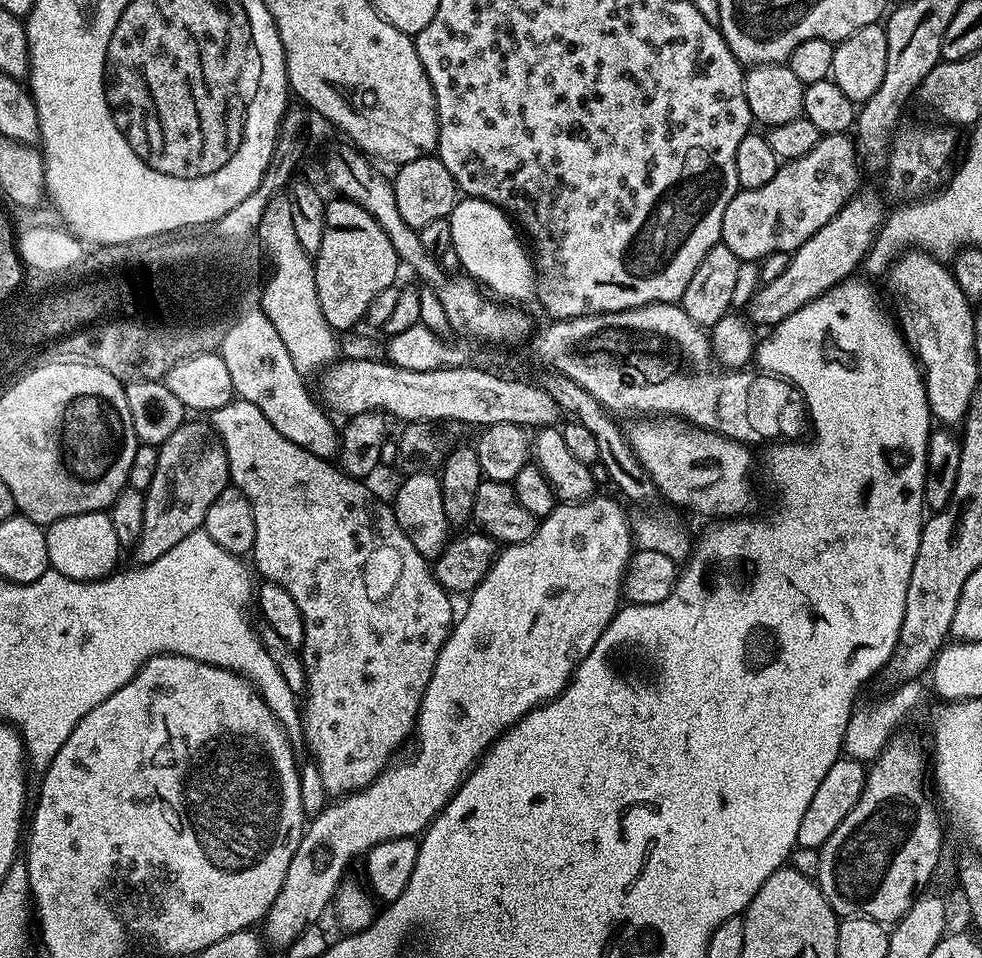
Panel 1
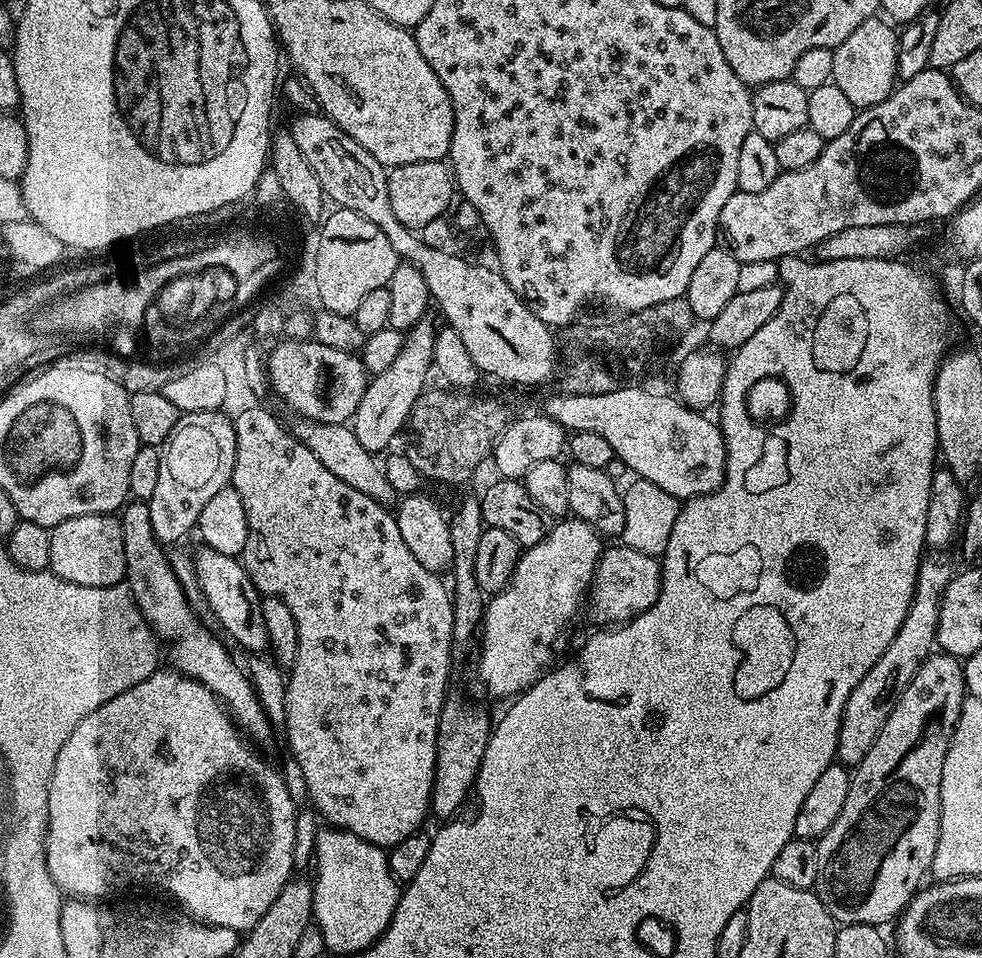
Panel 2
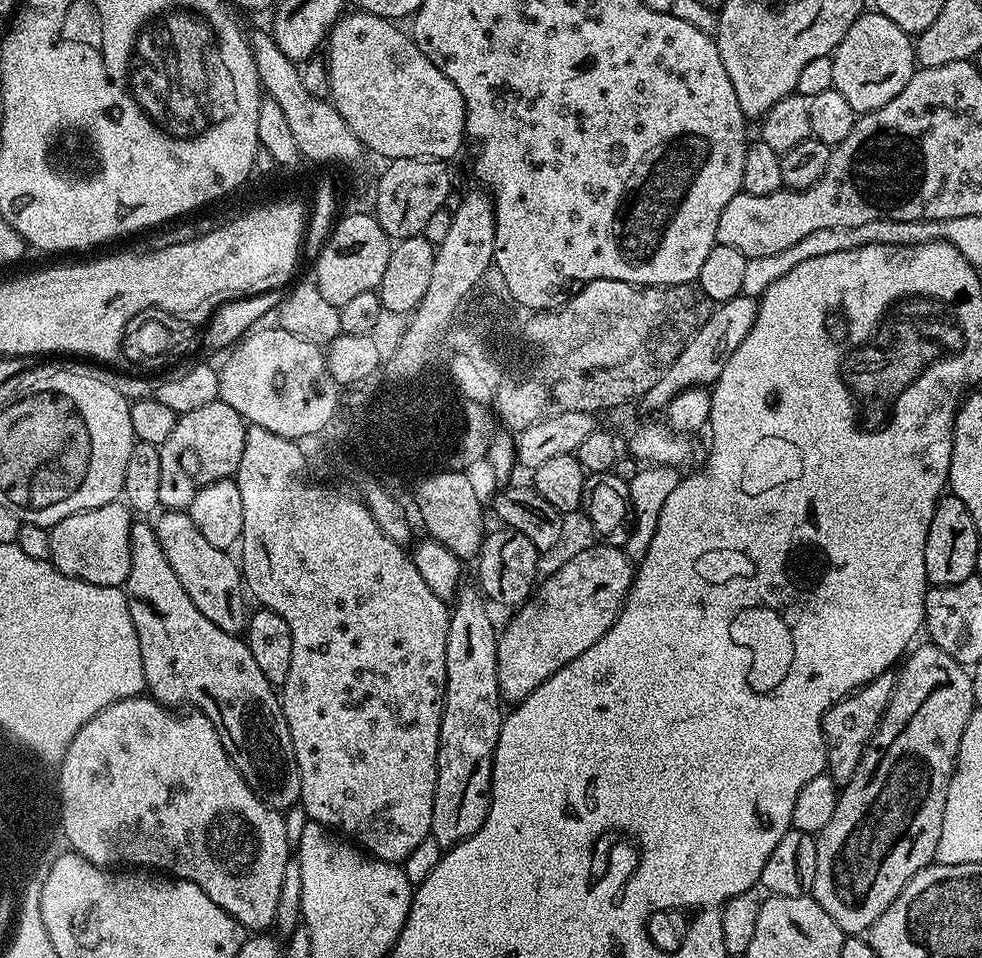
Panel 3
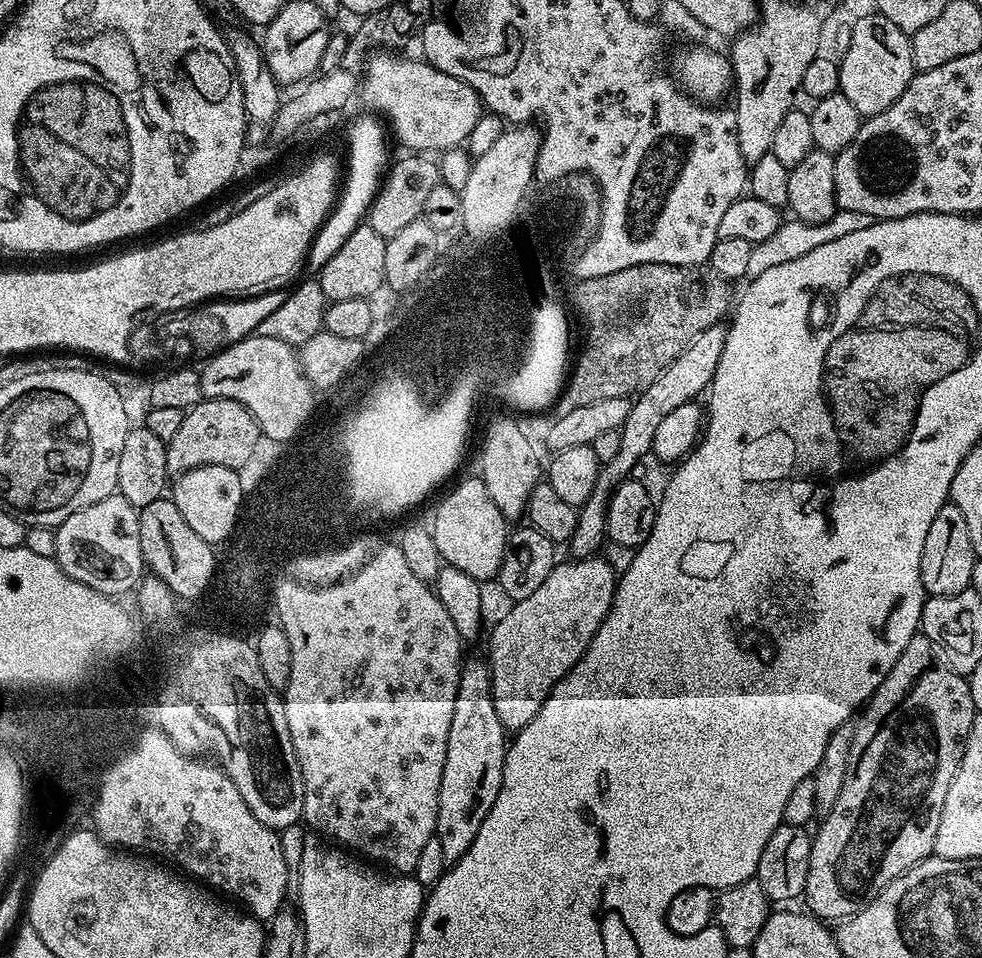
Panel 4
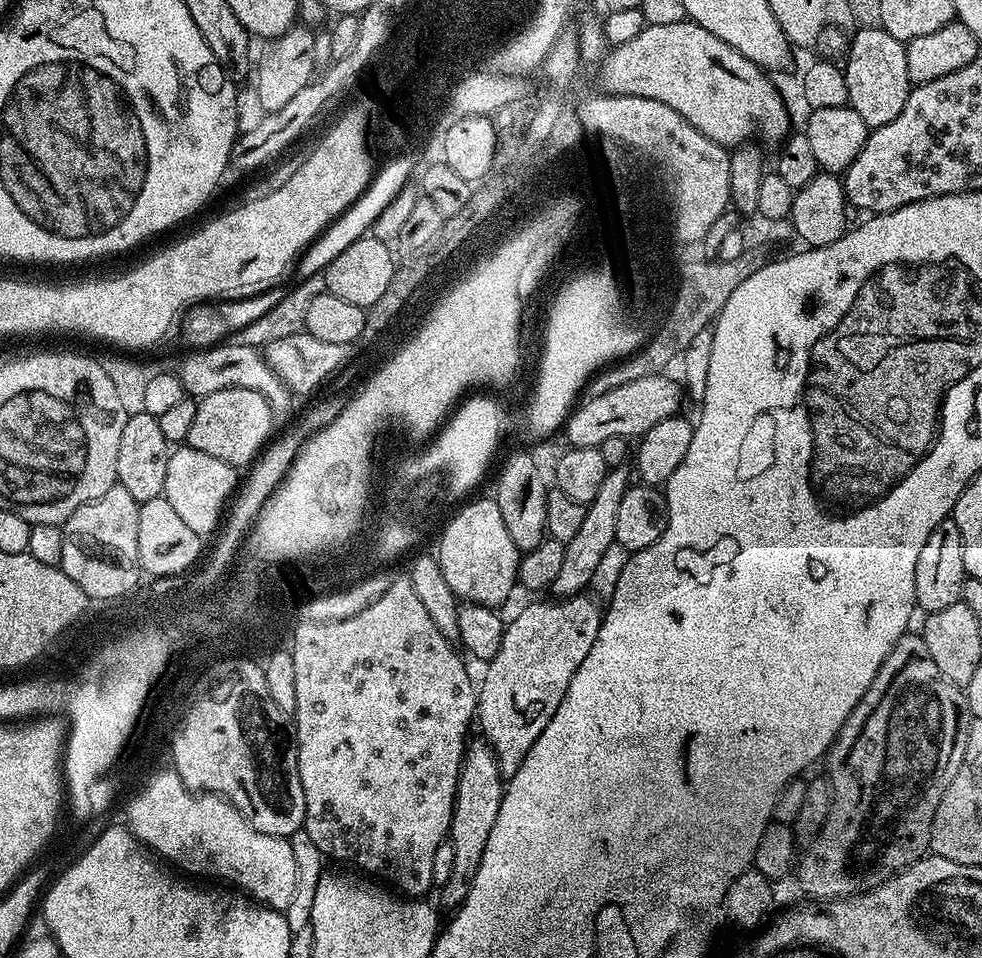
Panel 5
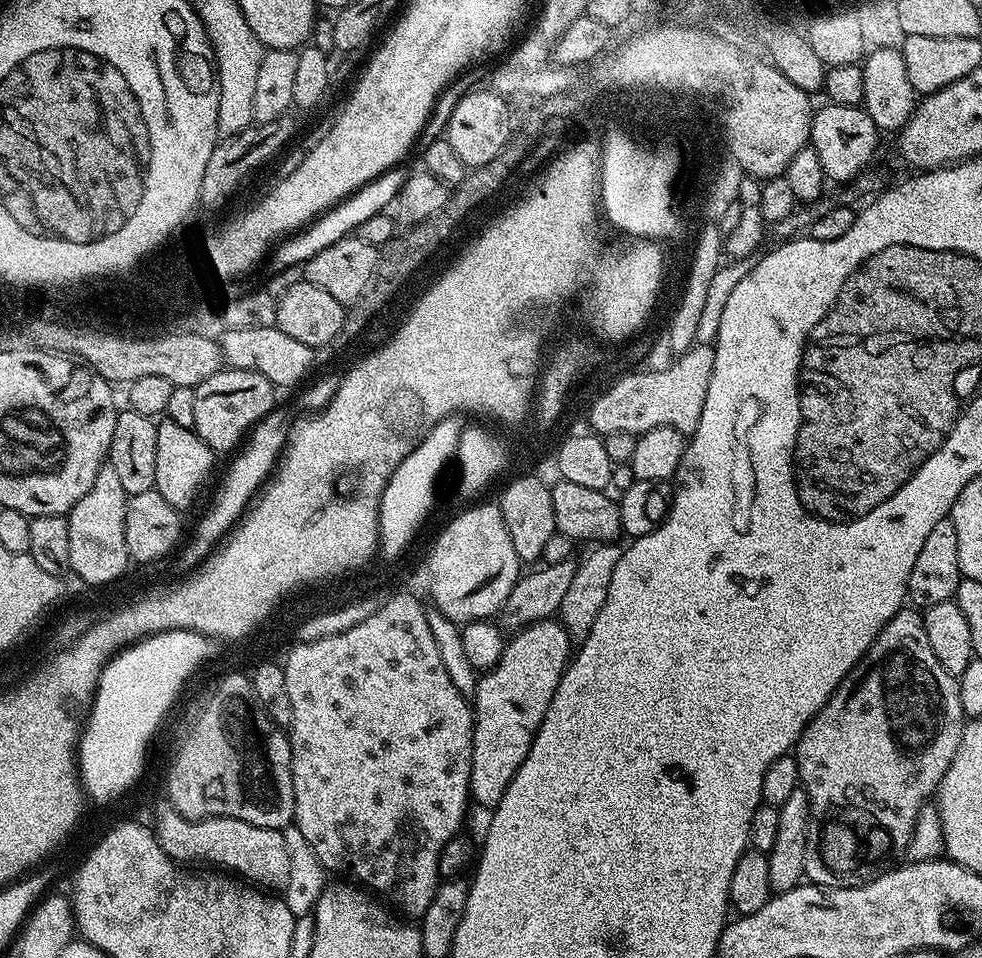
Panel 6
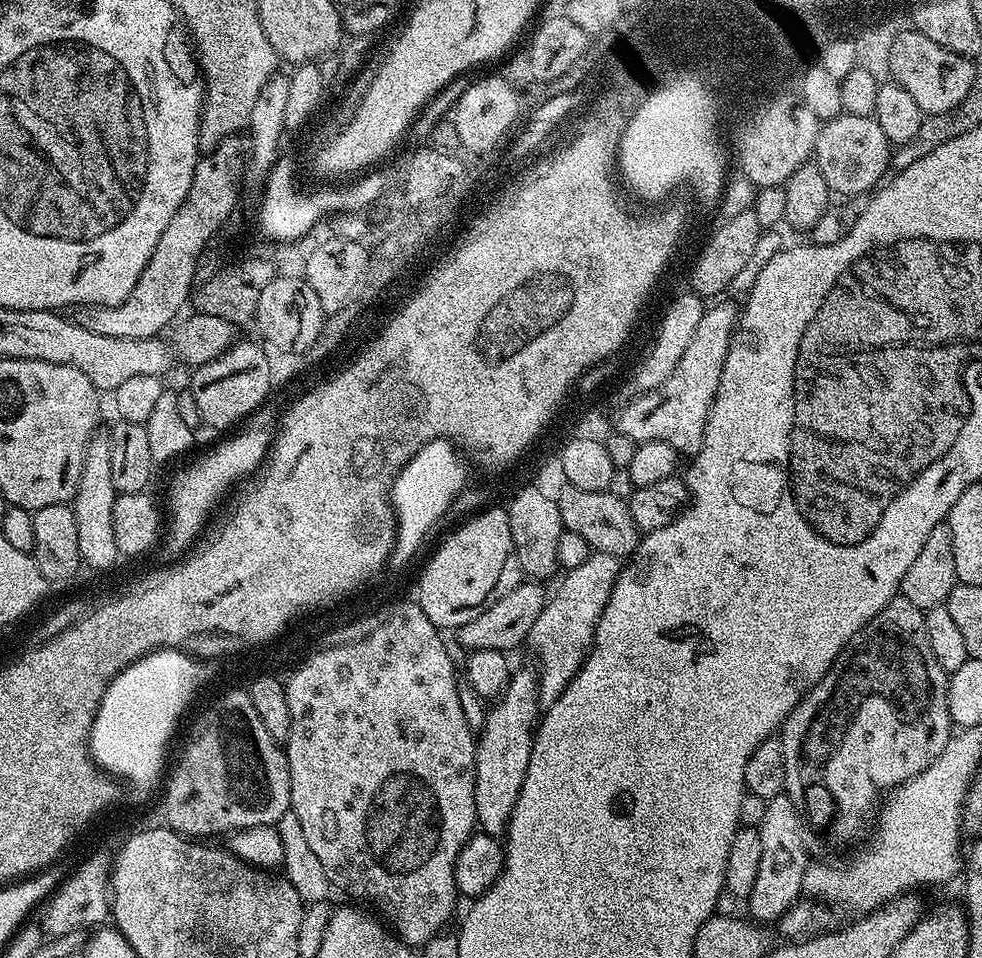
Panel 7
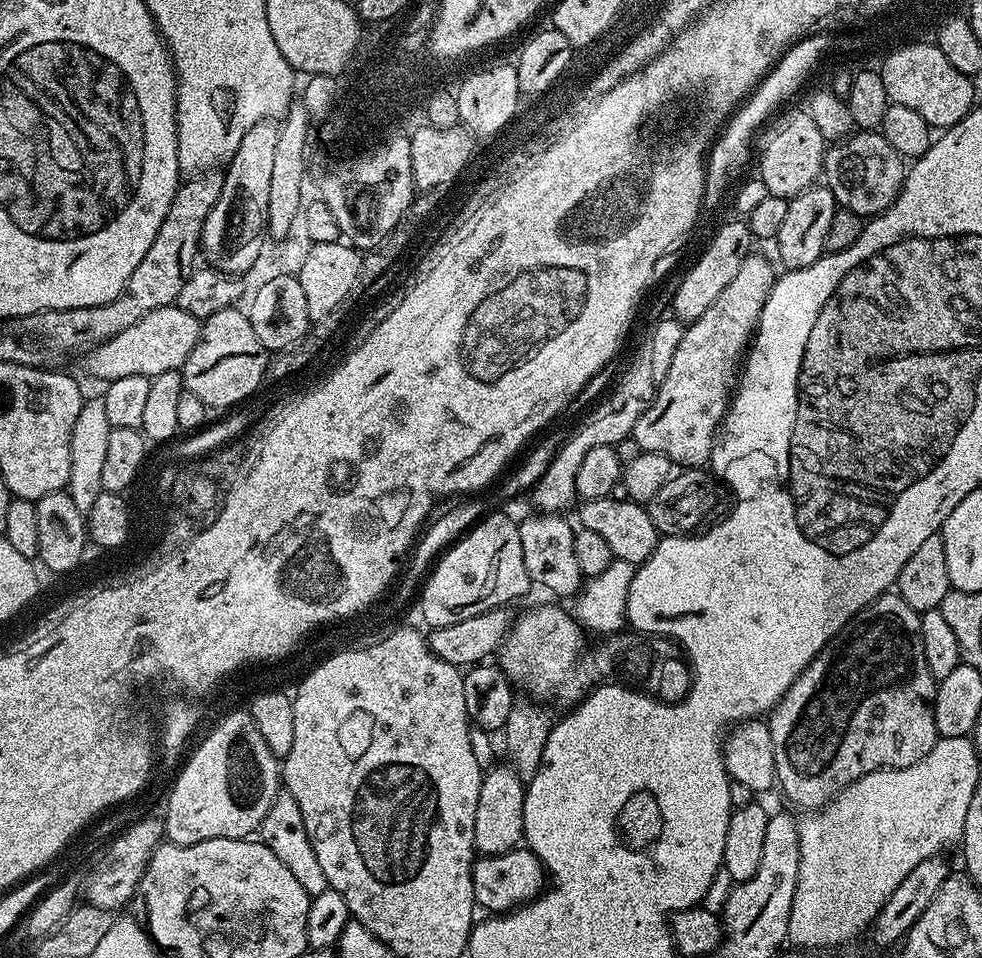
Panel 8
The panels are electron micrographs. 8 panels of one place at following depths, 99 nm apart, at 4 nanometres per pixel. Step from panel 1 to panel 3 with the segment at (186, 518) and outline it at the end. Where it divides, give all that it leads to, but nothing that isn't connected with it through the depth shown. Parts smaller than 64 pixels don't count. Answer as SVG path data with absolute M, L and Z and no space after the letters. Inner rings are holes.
M220 399L210 402L210 406L201 406L199 410L190 410L177 419L174 431L164 444L159 445L162 458L162 479L158 485L160 508L164 510L191 509L194 498L200 490L219 480L235 477L238 466L242 462L242 450L246 442L246 422L234 410L234 406L226 406Z

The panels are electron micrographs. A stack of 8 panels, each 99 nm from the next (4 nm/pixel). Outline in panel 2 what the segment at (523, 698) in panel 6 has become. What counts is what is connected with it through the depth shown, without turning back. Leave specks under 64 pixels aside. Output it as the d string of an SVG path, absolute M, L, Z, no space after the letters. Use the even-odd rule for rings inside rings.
M605 547L601 551L596 573L592 576L592 587L586 597L587 603L592 603L592 612L600 626L619 626L634 619L638 614L650 610L650 606L658 602L660 593L661 561L639 550L617 547Z

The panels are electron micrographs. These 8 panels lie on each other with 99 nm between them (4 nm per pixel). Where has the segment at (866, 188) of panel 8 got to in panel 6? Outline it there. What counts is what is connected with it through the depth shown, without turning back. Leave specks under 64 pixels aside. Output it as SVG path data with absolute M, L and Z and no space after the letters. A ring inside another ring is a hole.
M831 102L825 105L813 111L810 146L818 154L818 162L822 162L822 170L829 181L854 180L871 165L868 163L876 152L877 126L863 107L838 106Z

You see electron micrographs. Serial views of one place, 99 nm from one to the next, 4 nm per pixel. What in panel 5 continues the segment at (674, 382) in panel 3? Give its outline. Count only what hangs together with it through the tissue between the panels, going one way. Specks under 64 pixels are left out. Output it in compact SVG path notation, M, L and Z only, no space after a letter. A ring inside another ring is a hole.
M609 467L606 478L602 478L602 486L598 486L598 494L583 509L580 518L580 529L574 538L570 538L564 544L564 557L560 575L554 580L554 587L563 597L573 596L581 591L584 583L595 575L598 562L602 554L612 545L616 539L614 534L614 521L618 518L618 502L622 502L622 494L630 486L627 467Z

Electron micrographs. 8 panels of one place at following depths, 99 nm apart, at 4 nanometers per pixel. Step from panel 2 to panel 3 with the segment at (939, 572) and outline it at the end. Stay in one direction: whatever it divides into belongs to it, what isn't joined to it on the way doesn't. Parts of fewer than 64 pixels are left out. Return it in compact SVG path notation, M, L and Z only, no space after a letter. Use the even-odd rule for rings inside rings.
M892 670L878 674L878 678L866 682L855 692L848 693L824 711L822 730L828 759L826 772L837 786L846 785L850 782L850 778L854 778L854 770L858 770L862 754L870 738L876 733L876 727L880 725L886 706L894 694L896 677L897 673Z

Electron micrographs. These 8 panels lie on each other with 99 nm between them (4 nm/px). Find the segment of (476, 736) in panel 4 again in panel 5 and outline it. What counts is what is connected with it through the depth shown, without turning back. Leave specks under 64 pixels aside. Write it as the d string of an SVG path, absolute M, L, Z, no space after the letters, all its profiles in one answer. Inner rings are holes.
M476 738L476 741L469 743L464 749L464 757L460 761L460 773L456 782L456 793L452 802L452 817L448 827L447 843L452 843L452 856L450 852L450 863L446 868L446 879L444 885L440 888L441 909L448 908L452 910L463 900L465 893L468 892L468 881L476 873L478 862L482 858L482 850L486 844L486 838L490 832L490 826L494 824L494 818L498 814L498 806L502 795L502 776L500 780L501 769L496 763L495 756L492 755L492 748L483 739Z

